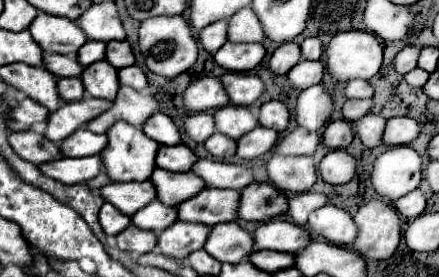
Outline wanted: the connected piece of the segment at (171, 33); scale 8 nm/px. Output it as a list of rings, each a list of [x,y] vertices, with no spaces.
[[[155,16],[143,20],[139,26],[139,46],[147,68],[165,78],[175,78],[177,74],[189,70],[197,60],[197,42],[183,16]]]

